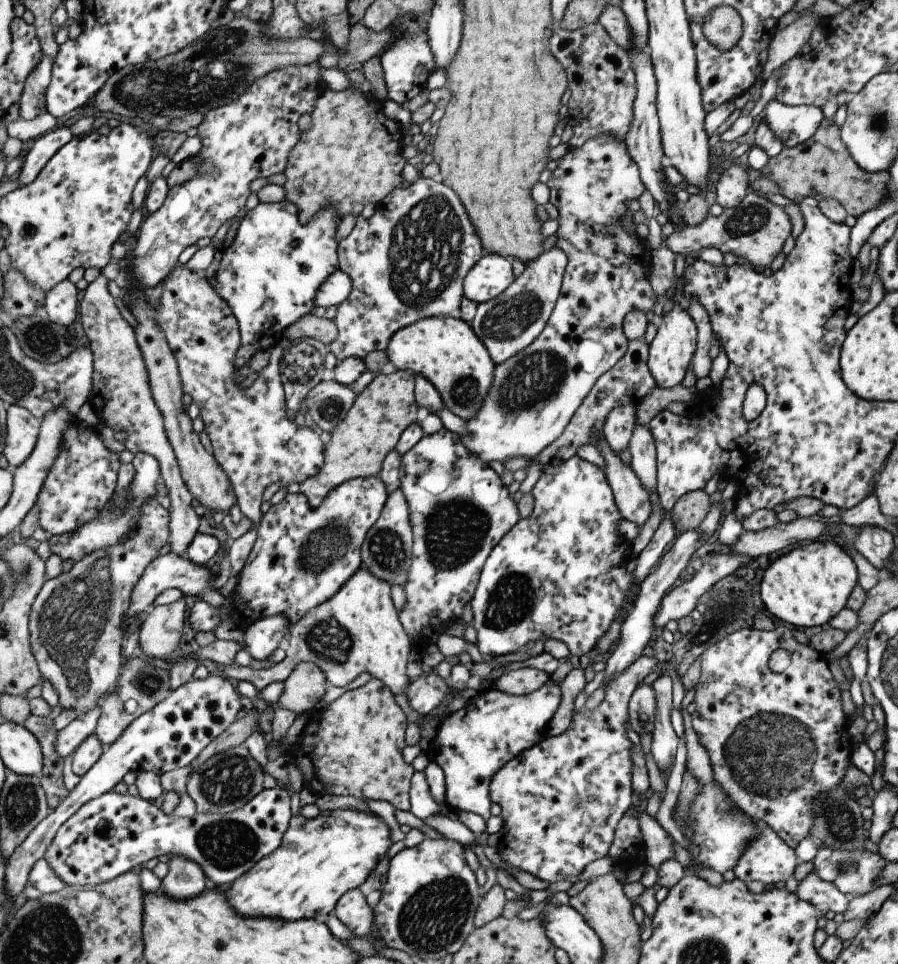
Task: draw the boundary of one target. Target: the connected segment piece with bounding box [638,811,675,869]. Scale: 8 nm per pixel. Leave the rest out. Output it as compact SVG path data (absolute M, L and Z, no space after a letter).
M642 811L638 825L644 840L643 853L646 854L647 864L657 869L662 862L674 859L674 841L654 817Z

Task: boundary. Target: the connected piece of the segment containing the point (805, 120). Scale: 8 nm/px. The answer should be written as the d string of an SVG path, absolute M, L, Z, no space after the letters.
M775 99L762 109L763 120L782 148L790 149L804 143L819 126L823 117L821 109L813 105L790 107Z

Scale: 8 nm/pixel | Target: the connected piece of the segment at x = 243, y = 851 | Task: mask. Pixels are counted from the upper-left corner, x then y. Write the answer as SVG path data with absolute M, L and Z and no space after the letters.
M278 786L263 789L243 806L230 813L220 815L195 812L191 817L184 818L168 816L150 801L143 800L139 796L130 796L128 793L120 795L107 791L101 796L85 801L59 825L42 858L65 885L78 887L107 882L128 870L141 867L143 862L160 854L168 857L181 855L199 864L206 878L218 887L233 882L238 876L247 872L255 862L272 853L279 846L290 817L289 794Z

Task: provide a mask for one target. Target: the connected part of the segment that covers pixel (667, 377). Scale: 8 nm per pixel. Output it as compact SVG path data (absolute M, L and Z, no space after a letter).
M677 304L656 320L656 333L648 345L646 365L657 387L668 389L679 385L696 347L696 326L689 314Z

